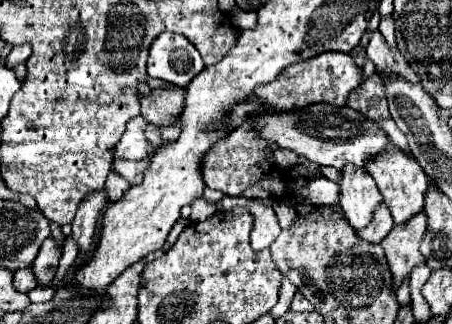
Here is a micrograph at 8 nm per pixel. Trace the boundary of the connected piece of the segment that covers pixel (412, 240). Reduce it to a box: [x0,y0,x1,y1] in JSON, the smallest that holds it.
[381,213,427,289]

